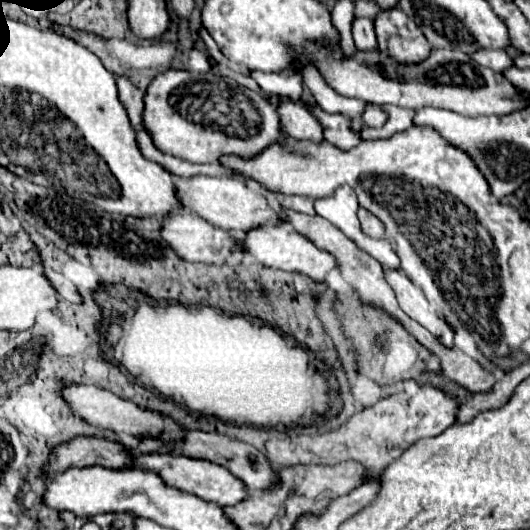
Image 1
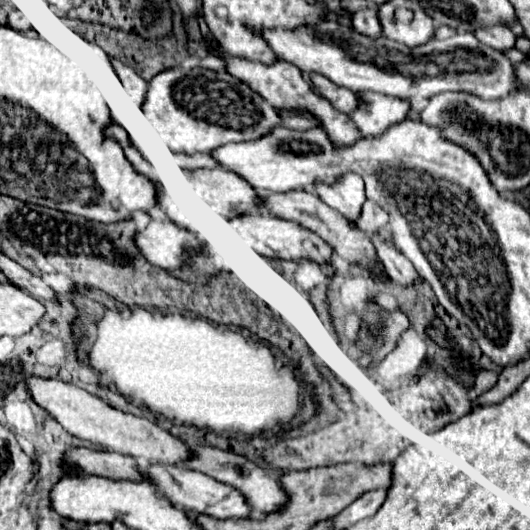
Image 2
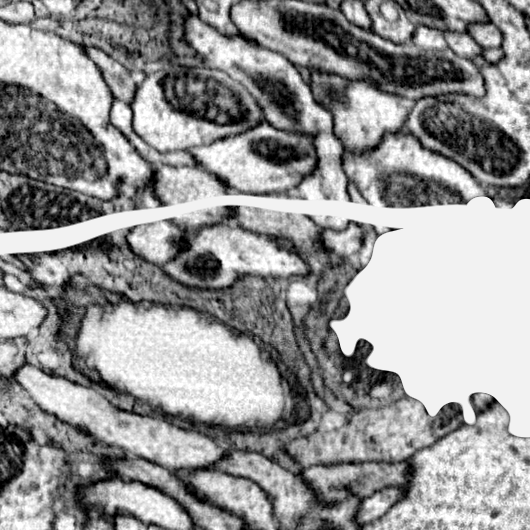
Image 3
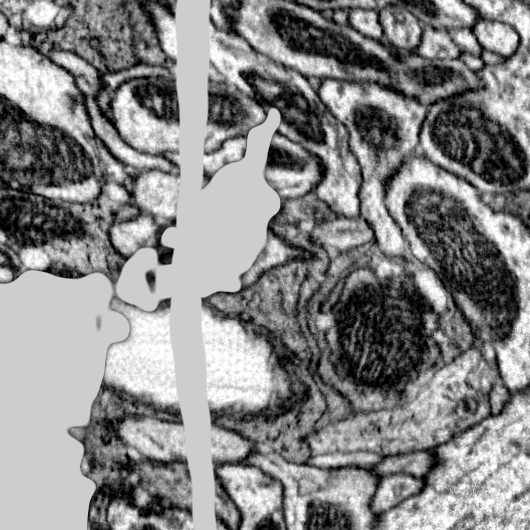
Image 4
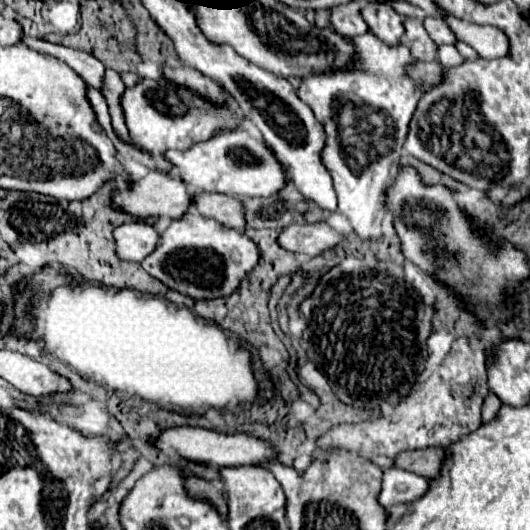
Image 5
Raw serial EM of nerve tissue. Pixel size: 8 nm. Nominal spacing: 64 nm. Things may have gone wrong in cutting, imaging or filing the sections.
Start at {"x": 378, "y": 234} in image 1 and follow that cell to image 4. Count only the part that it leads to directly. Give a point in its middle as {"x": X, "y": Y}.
{"x": 343, "y": 233}

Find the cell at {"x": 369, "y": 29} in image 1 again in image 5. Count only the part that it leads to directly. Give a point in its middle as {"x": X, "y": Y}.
{"x": 347, "y": 20}

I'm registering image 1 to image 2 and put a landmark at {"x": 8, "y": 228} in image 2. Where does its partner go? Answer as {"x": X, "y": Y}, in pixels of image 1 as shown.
{"x": 20, "y": 215}

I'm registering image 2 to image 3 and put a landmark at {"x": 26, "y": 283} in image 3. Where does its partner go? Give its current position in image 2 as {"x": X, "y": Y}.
{"x": 16, "y": 284}

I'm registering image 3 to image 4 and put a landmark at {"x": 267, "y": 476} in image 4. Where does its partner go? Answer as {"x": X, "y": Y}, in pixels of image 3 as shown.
{"x": 261, "y": 484}

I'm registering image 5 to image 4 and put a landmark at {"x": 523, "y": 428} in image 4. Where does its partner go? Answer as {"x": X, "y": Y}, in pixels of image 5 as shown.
{"x": 512, "y": 428}

